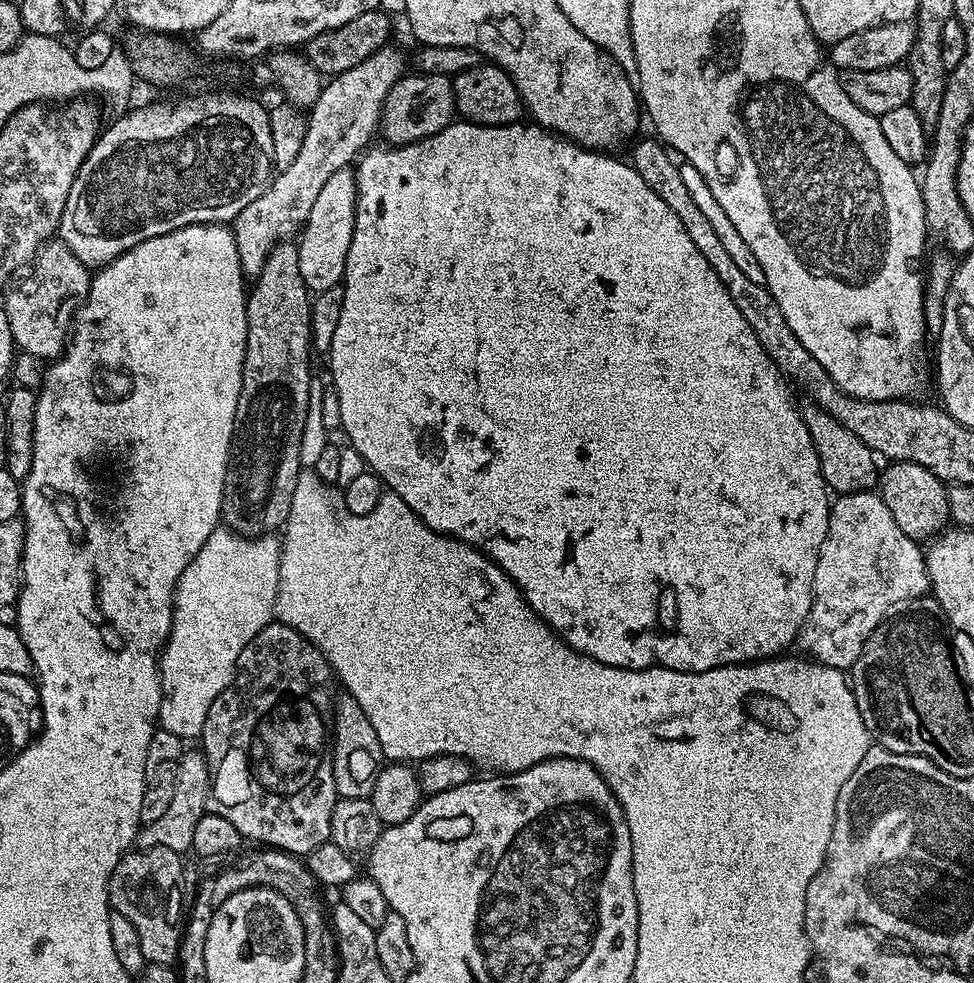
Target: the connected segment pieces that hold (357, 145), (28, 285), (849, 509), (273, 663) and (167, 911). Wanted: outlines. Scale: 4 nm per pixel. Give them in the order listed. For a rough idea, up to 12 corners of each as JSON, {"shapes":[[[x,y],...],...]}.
{"shapes":[[[385,46],[331,77],[290,166],[231,221],[240,269],[310,218],[326,178],[377,135],[405,72]],[[59,238],[37,250],[2,310],[17,349],[63,353],[90,269]],[[879,493],[829,507],[798,640],[845,671],[929,591]],[[270,622],[210,706],[210,808],[301,858],[332,838],[334,673]],[[129,850],[108,903],[148,964],[177,963],[181,853]]]}

